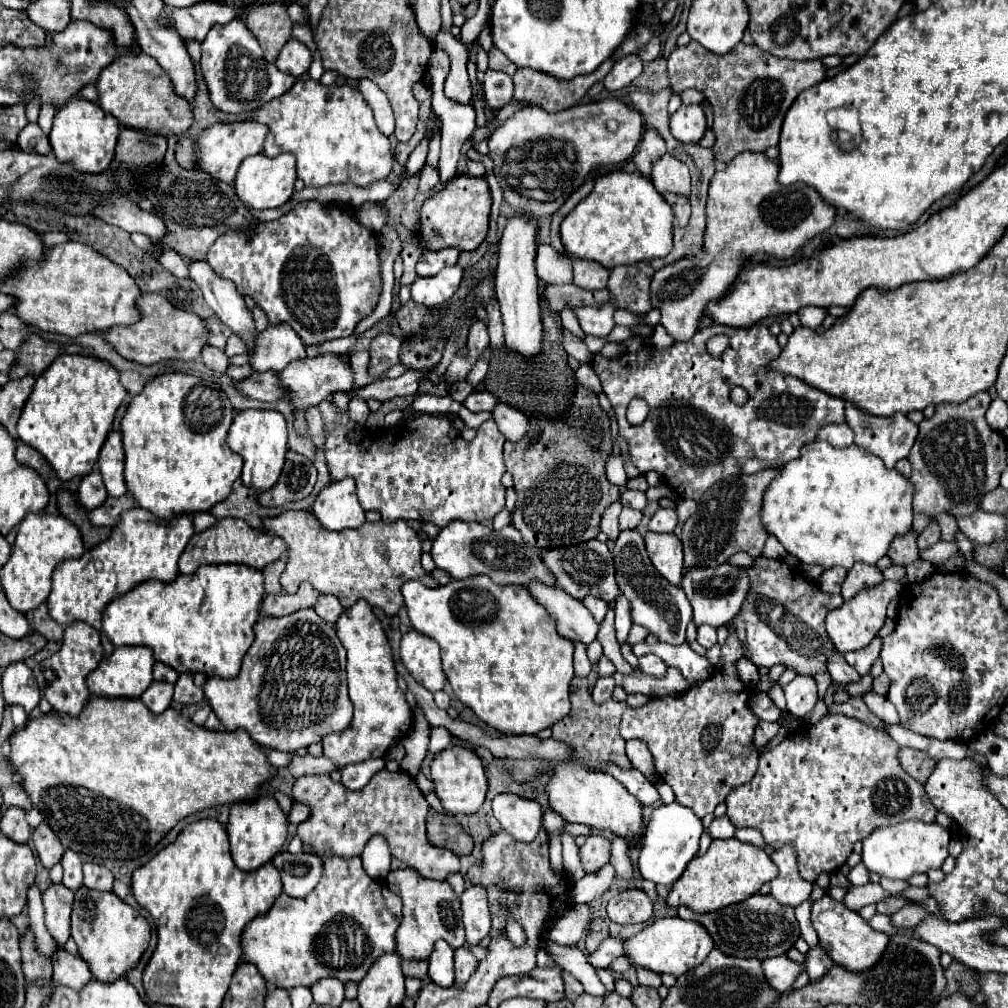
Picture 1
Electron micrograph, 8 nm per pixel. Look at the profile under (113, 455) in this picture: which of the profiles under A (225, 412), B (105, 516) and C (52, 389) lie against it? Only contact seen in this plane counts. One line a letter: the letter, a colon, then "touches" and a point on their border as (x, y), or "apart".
A: touches (124, 461)
B: touches (118, 496)
C: touches (101, 448)

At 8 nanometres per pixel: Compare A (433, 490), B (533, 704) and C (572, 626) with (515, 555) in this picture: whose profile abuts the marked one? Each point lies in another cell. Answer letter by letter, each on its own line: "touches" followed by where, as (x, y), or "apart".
A: touches (461, 520)
B: touches (491, 580)
C: touches (542, 583)

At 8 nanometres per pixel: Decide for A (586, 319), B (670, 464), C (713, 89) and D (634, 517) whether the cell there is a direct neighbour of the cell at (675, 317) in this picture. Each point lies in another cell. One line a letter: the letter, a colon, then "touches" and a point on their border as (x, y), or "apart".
A: apart
B: touches (687, 339)
C: touches (739, 153)
D: apart

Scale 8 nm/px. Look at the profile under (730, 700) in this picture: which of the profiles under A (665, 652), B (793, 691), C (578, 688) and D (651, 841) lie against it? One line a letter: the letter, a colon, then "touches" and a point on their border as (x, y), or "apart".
A: touches (705, 679)
B: apart
C: touches (619, 725)
D: touches (687, 808)

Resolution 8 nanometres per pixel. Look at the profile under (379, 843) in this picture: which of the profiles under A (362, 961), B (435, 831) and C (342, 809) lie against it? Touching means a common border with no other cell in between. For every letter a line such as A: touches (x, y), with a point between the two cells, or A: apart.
A: touches (367, 873)
B: apart
C: touches (383, 838)

